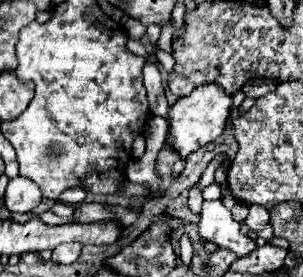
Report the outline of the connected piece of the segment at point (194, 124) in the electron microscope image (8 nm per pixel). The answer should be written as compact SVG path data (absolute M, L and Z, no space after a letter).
M203 84L201 88L195 88L189 96L179 98L175 106L169 110L169 130L175 136L173 148L181 154L181 158L187 158L193 150L217 140L221 132L225 130L227 118L231 114L231 96L219 86L219 84Z

